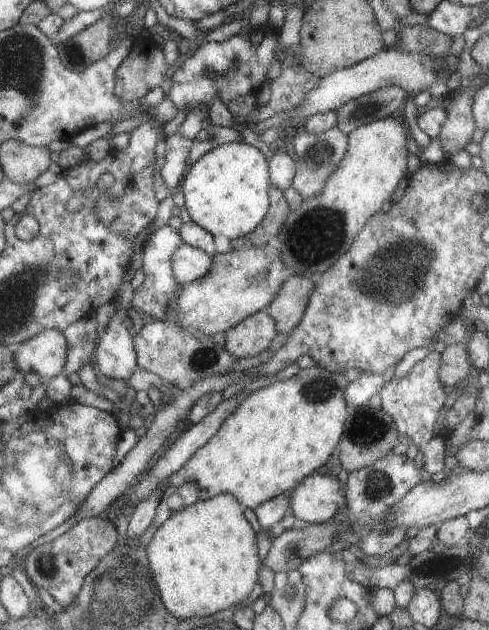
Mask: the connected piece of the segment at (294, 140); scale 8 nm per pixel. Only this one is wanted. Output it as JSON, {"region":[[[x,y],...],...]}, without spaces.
{"region":[[[301,125],[293,130],[290,142],[294,145],[295,151],[295,174],[291,187],[302,196],[303,201],[323,190],[328,176],[344,157],[347,141],[348,136],[337,127],[319,134],[304,131]]]}

